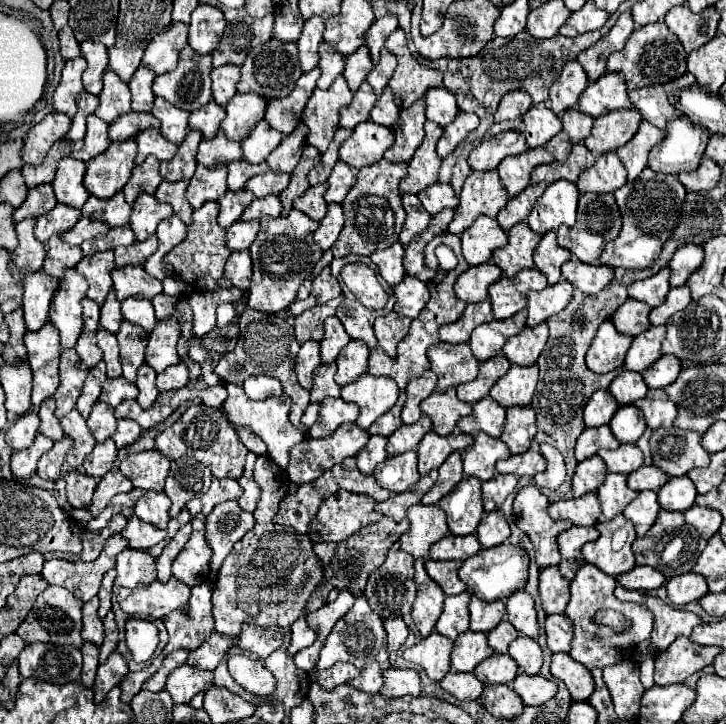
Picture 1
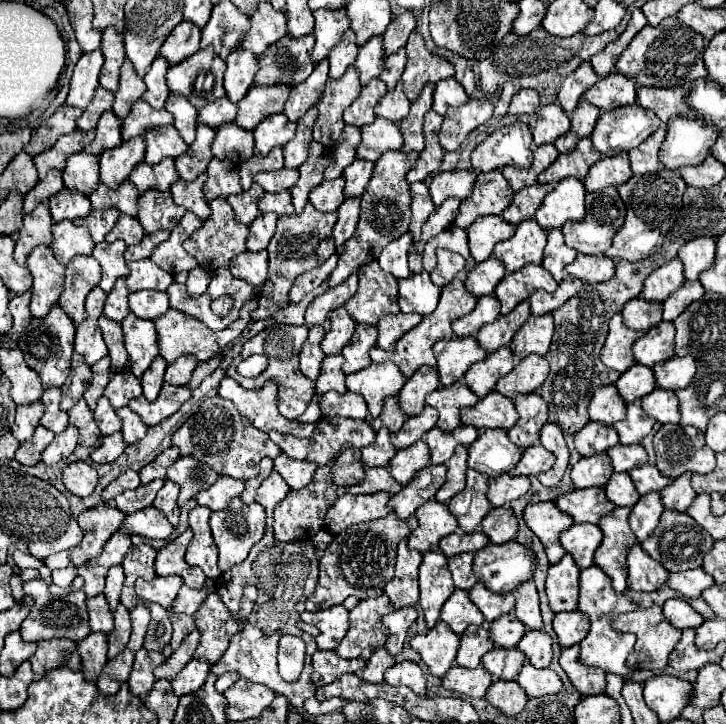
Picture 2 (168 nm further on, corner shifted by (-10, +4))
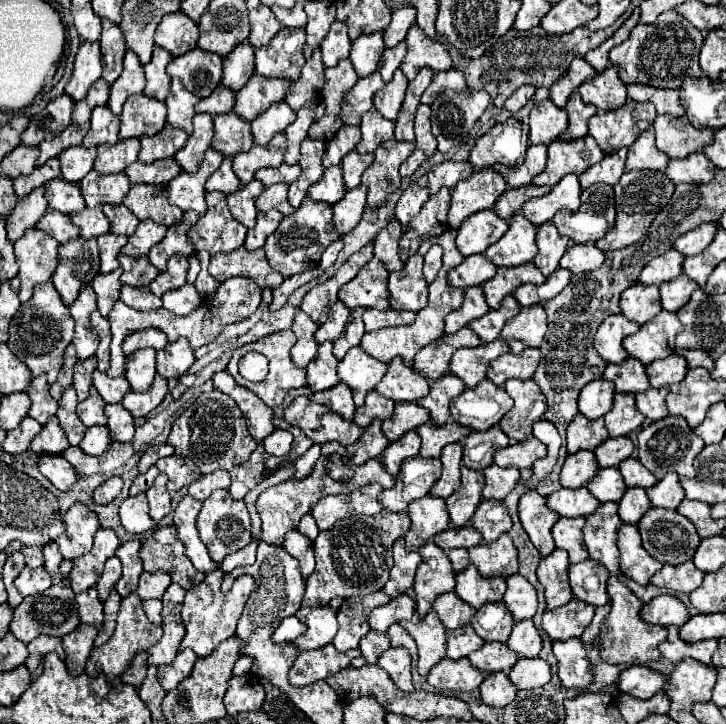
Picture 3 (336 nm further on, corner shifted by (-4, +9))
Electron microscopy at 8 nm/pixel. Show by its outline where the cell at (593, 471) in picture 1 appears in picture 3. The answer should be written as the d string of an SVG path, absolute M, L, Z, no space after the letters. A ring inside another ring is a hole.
M578 451L574 455L568 455L560 471L560 485L568 489L584 487L586 481L590 481L590 477L598 473L598 469L600 465L592 451Z

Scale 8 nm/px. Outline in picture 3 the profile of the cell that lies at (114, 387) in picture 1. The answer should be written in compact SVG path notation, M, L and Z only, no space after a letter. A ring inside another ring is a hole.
M96 371L92 379L94 379L94 387L98 389L98 393L106 403L120 403L122 397L130 391L130 385L124 377L108 377L106 373Z

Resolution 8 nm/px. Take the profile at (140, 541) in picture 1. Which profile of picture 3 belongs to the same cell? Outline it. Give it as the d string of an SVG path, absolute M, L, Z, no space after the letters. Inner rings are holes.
M140 493L136 497L128 497L120 505L120 521L128 533L146 533L156 527L156 521L148 513L146 495Z

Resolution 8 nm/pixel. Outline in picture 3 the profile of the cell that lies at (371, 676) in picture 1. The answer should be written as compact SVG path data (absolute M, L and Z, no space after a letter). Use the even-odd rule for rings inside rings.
M370 631L366 637L362 637L360 641L360 651L362 651L362 657L366 659L368 665L376 663L378 657L390 649L390 639L384 635L384 633L378 633L378 631Z

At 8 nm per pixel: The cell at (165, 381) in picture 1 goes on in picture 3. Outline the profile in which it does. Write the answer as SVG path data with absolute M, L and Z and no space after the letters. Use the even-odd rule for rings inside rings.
M186 339L168 343L164 349L158 351L156 357L156 369L164 379L182 377L192 367L192 363L194 363L194 353Z

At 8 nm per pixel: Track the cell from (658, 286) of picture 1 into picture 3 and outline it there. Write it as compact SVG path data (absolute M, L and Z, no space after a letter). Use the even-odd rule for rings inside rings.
M668 249L664 255L652 259L640 273L638 281L642 285L654 285L660 287L662 283L668 283L682 275L682 263L684 257L676 249Z

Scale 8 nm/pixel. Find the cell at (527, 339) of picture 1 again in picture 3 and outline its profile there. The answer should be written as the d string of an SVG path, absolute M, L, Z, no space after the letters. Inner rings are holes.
M530 305L522 307L518 317L510 319L500 337L512 345L514 353L520 353L526 347L540 347L542 339L546 335L546 313L542 305Z

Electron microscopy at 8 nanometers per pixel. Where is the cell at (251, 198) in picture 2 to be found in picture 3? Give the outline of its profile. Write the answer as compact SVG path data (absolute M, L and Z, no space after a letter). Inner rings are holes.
M254 179L248 185L242 185L236 193L228 195L228 209L236 221L240 221L246 227L254 227L256 213L258 213L254 207L254 201L262 193L262 189L264 185Z

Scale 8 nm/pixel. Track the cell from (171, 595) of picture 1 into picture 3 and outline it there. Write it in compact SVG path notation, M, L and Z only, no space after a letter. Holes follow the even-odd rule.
M166 571L142 573L136 593L140 595L140 599L160 599L170 583L172 583L172 579Z

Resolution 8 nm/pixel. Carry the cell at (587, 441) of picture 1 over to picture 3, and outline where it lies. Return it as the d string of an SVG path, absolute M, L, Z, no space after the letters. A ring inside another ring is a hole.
M576 415L572 423L568 423L568 453L578 453L582 449L594 451L606 439L608 429L604 419L590 421L584 415Z

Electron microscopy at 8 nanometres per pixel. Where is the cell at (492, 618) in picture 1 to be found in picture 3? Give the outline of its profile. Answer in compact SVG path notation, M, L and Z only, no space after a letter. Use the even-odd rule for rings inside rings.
M470 565L462 573L456 573L456 595L472 605L474 609L480 609L486 603L502 601L506 591L506 579L486 579L478 575L476 567Z

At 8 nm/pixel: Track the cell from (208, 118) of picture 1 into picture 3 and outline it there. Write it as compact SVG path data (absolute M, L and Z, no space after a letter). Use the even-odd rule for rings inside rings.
M218 85L214 93L206 99L200 99L196 105L196 113L210 113L210 115L222 115L230 113L234 109L234 91L230 91L224 85Z

